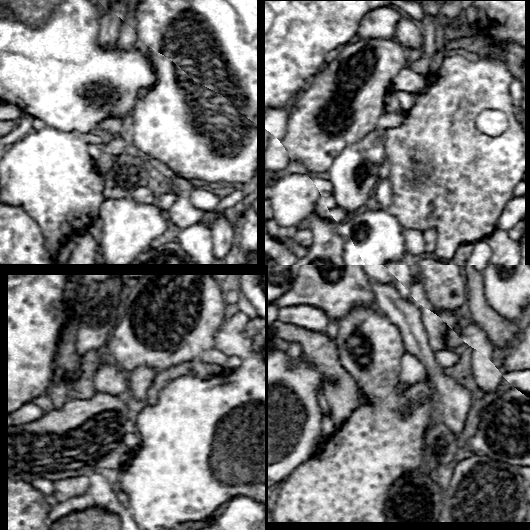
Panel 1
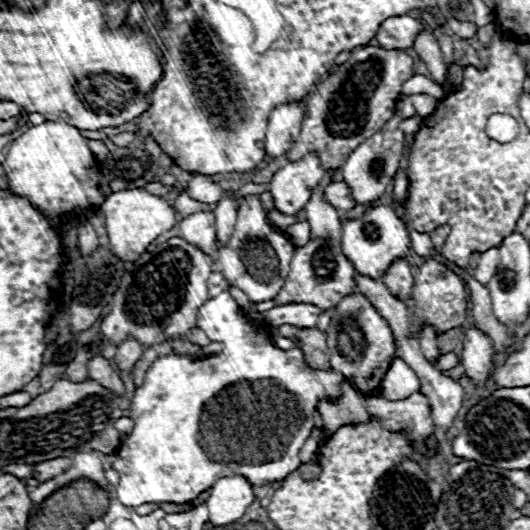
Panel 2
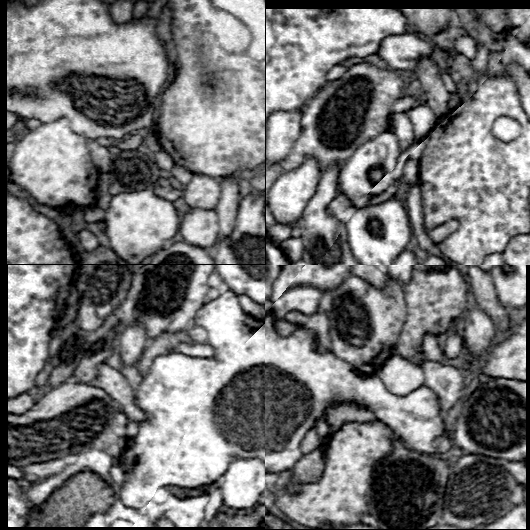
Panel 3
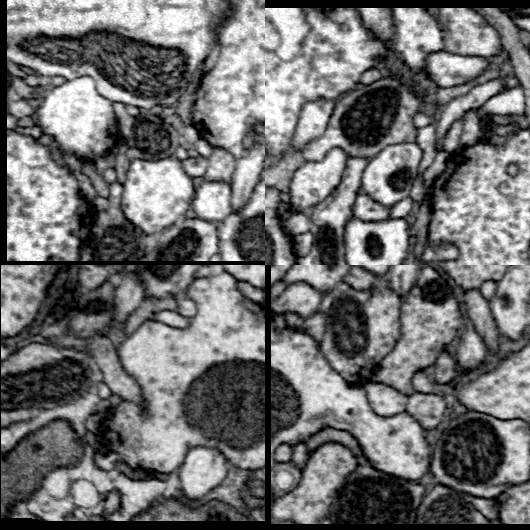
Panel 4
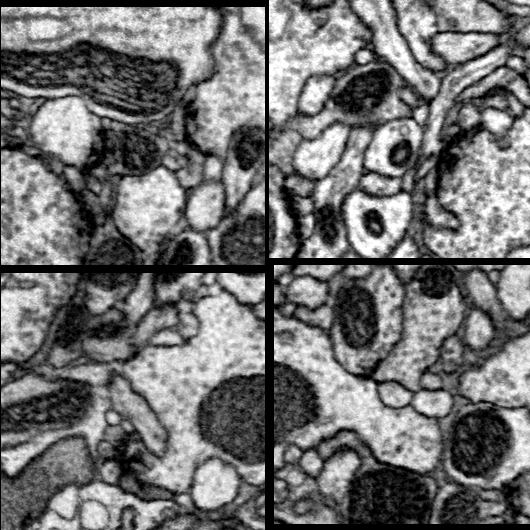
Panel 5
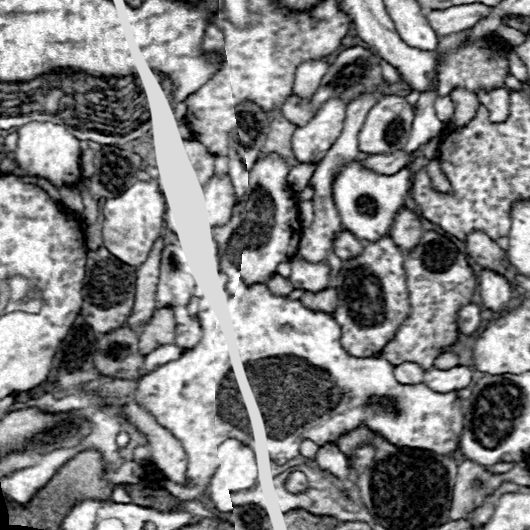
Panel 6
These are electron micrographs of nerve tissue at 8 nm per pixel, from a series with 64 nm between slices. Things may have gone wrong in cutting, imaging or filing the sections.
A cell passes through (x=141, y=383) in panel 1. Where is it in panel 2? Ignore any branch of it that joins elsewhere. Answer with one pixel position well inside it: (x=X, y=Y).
(x=130, y=352)

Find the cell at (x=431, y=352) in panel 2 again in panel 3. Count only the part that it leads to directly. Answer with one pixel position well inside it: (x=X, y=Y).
(x=432, y=352)

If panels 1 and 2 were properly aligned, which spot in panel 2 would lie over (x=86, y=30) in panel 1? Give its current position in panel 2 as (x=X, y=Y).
(x=88, y=26)

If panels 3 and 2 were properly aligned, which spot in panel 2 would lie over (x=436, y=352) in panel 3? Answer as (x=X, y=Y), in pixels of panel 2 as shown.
(x=435, y=361)

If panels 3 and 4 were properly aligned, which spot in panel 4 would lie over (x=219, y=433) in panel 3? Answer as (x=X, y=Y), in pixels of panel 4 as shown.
(x=181, y=424)

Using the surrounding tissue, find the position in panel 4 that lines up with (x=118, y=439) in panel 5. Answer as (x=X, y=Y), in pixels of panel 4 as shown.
(x=110, y=416)

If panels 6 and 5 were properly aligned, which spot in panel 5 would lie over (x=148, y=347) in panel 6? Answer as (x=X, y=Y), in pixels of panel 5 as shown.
(x=146, y=332)

